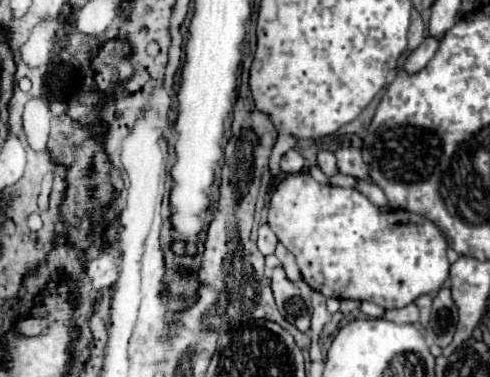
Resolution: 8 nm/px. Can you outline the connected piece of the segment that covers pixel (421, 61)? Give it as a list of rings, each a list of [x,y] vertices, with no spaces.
[[[425,37],[425,41],[423,41],[415,51],[411,51],[411,53],[407,55],[407,59],[405,59],[403,65],[401,65],[401,71],[413,75],[413,73],[425,69],[425,65],[429,63],[429,59],[431,59],[433,53],[437,51],[437,47],[439,47],[439,41],[437,41],[437,39]]]

